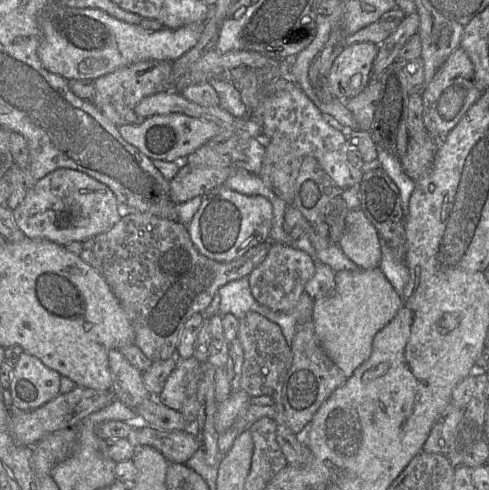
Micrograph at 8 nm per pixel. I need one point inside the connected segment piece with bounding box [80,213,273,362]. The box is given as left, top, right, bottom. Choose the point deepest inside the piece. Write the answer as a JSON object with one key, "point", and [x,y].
{"point":[151,265]}

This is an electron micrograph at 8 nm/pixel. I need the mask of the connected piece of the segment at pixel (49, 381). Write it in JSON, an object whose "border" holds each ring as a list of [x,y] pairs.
{"border":[[[23,352],[13,366],[7,390],[16,408],[31,411],[59,395],[61,377],[37,357]]]}

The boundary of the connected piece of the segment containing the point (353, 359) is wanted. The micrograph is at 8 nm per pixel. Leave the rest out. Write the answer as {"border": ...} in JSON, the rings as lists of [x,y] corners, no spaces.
{"border":[[[379,267],[336,272],[333,294],[314,301],[312,321],[316,335],[347,379],[369,358],[375,335],[395,317],[400,307],[401,297]]]}

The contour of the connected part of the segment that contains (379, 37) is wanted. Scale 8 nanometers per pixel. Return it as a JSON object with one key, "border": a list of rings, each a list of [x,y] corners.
{"border":[[[398,8],[385,13],[379,21],[359,30],[352,35],[347,36],[346,45],[362,42],[380,45],[399,27],[403,21],[403,16],[406,15]]]}

